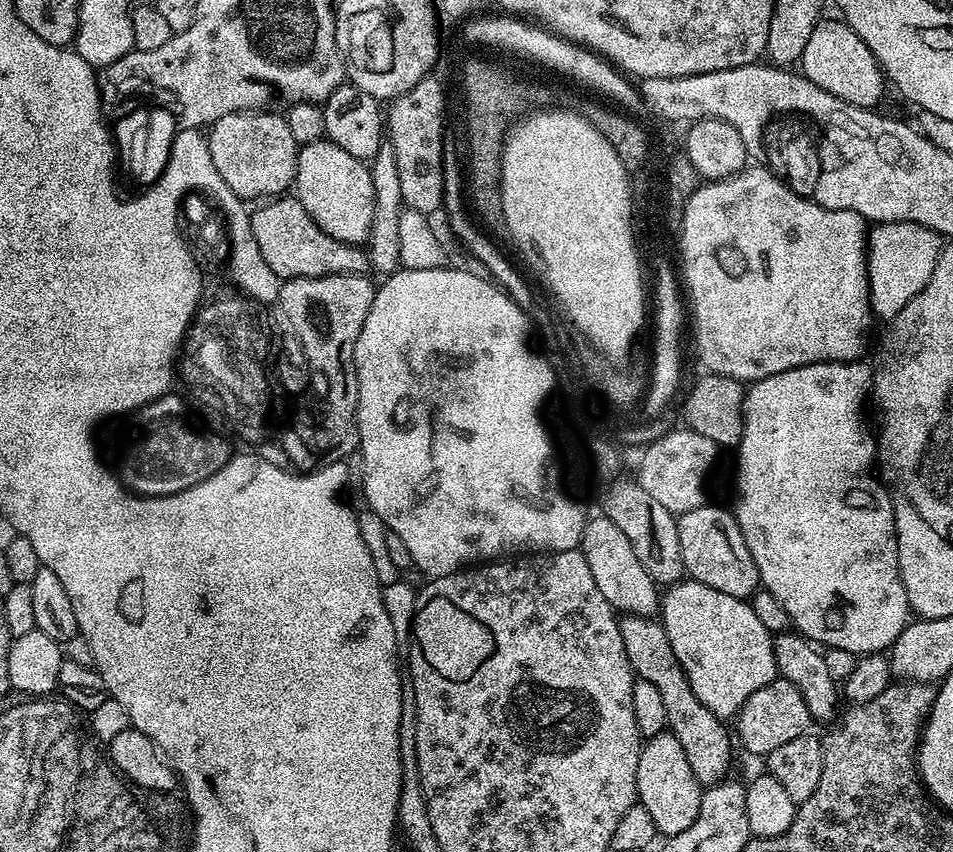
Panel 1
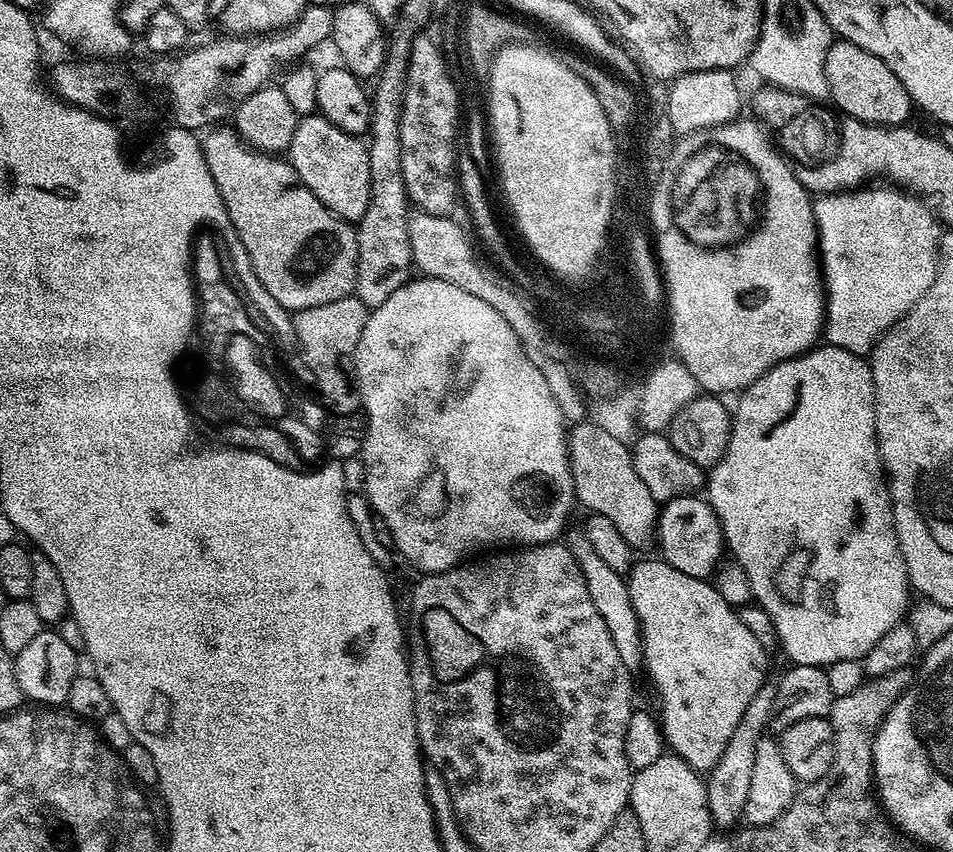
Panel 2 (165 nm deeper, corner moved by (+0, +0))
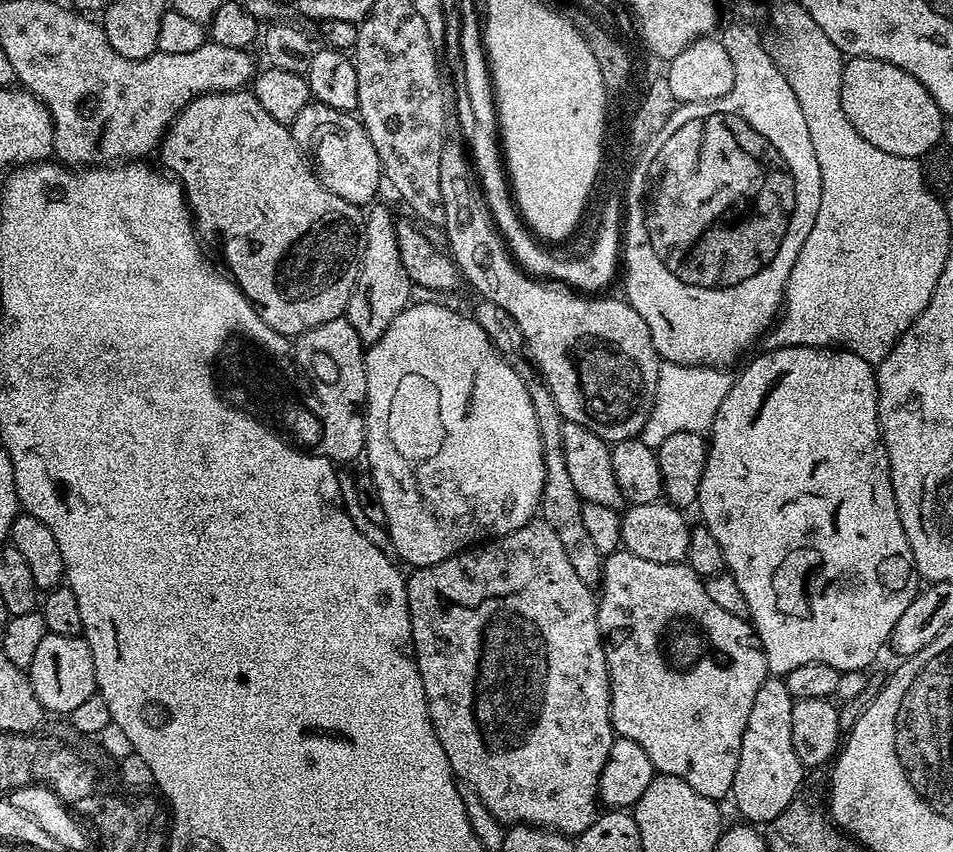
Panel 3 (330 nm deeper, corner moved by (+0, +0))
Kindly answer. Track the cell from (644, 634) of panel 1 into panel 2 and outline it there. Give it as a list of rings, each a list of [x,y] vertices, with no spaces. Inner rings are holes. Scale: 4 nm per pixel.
[[[583,527],[571,528],[567,529],[566,543],[570,554],[574,554],[574,562],[578,562],[582,570],[582,578],[586,578],[586,591],[590,594],[594,607],[598,609],[598,614],[602,614],[602,622],[606,622],[606,630],[610,630],[610,638],[614,641],[622,662],[629,672],[639,673],[644,662],[642,634],[638,616],[634,614],[634,604],[630,602],[627,579],[621,573],[610,570],[606,562],[602,562],[602,558],[594,551],[594,546],[590,546],[590,538],[586,538]]]

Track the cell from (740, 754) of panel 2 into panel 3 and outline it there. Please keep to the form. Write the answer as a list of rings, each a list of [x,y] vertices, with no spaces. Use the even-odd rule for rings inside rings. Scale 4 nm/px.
[[[773,348],[771,350],[761,351],[761,356],[756,356],[744,369],[737,375],[730,386],[730,394],[726,394],[726,398],[722,398],[722,406],[718,406],[718,414],[714,418],[710,429],[710,439],[708,440],[708,457],[706,458],[706,470],[702,474],[702,482],[700,483],[700,499],[698,501],[698,509],[700,508],[700,516],[703,527],[710,530],[710,534],[714,534],[718,546],[724,555],[724,567],[728,573],[734,578],[734,582],[738,582],[742,594],[746,597],[746,606],[748,607],[748,615],[750,623],[755,631],[757,640],[760,641],[761,648],[766,654],[766,662],[768,663],[769,673],[775,674],[777,677],[787,677],[790,670],[794,670],[798,666],[806,666],[806,662],[822,662],[826,666],[834,666],[840,673],[849,672],[850,670],[864,670],[869,666],[868,663],[875,658],[880,652],[880,647],[887,645],[892,639],[892,631],[898,622],[898,618],[902,618],[906,606],[910,606],[910,602],[917,594],[918,573],[916,571],[916,563],[912,557],[910,550],[910,542],[906,542],[906,530],[902,530],[902,522],[898,518],[898,506],[894,498],[894,490],[892,489],[892,475],[890,474],[890,466],[888,465],[888,451],[884,448],[884,440],[880,437],[880,419],[878,418],[878,394],[876,393],[876,369],[873,365],[867,364],[862,358],[858,358],[858,354],[846,352],[842,348]]]

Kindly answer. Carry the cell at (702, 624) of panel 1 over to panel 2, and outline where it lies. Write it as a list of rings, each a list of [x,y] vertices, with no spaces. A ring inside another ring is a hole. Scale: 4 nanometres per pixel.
[[[663,558],[655,559],[637,559],[626,573],[630,602],[634,604],[634,614],[638,616],[642,634],[644,651],[642,668],[645,673],[648,671],[648,680],[656,691],[657,702],[660,703],[660,714],[658,712],[660,731],[664,735],[665,745],[670,749],[671,755],[685,760],[694,771],[707,774],[716,765],[718,758],[722,758],[722,750],[726,750],[726,742],[730,742],[730,734],[734,734],[734,726],[738,726],[742,714],[746,714],[746,706],[750,706],[750,698],[754,698],[754,694],[758,694],[758,690],[765,687],[764,675],[768,672],[769,653],[762,646],[762,642],[758,642],[758,638],[754,638],[754,634],[750,634],[750,630],[742,623],[739,611],[728,604],[726,598],[722,598],[722,594],[718,594],[715,583],[699,580],[690,574],[682,574],[682,570],[674,570],[674,566],[667,564]]]

